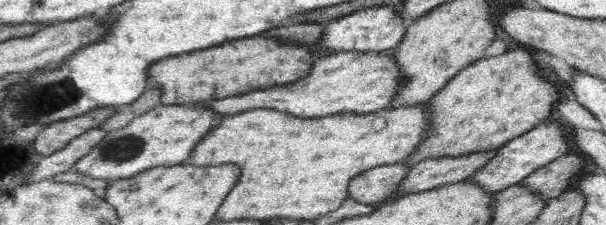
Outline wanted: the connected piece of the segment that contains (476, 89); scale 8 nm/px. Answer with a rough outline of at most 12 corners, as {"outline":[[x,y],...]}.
{"outline":[[519,45],[427,101],[402,162],[497,149],[567,96]]}

